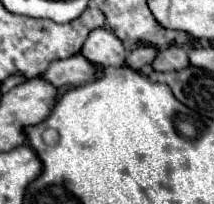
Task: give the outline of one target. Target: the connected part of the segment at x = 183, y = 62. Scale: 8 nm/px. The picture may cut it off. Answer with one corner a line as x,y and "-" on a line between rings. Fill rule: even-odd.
177,45
163,49
153,61
155,71
179,71
179,69
185,69
187,65
189,65
187,53

